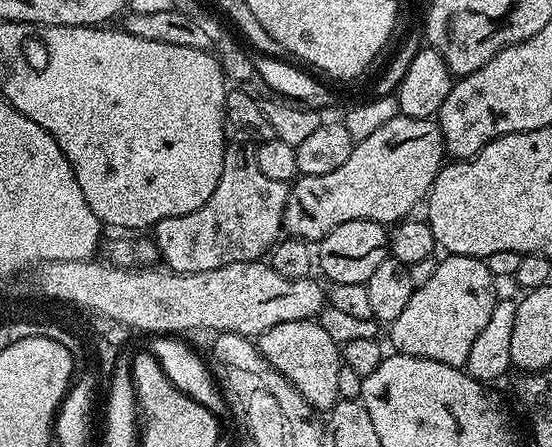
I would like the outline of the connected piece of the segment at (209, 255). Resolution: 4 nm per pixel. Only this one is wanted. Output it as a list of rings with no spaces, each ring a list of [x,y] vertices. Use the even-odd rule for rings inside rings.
[[[232,141],[223,156],[221,179],[217,179],[217,187],[197,211],[189,211],[189,215],[177,215],[173,219],[161,219],[153,227],[153,240],[159,249],[162,264],[173,273],[196,273],[197,271],[213,271],[217,267],[225,267],[229,263],[257,261],[268,256],[269,250],[284,232],[283,216],[287,202],[288,183],[277,183],[277,179],[268,179],[257,167],[255,145],[242,141]]]

